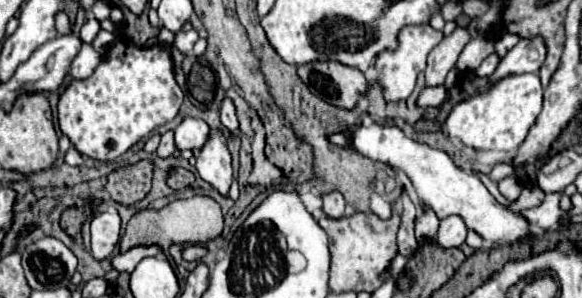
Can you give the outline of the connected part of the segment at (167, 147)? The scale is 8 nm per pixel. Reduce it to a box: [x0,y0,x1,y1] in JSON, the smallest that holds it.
[157,130,175,158]

